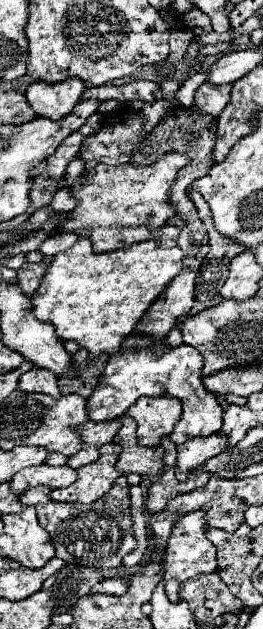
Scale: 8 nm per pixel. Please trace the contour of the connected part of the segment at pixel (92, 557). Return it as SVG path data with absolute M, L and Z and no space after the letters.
M115 482L111 492L93 504L71 504L49 500L49 488L35 486L19 496L23 506L37 508L37 520L53 540L55 556L67 564L93 566L93 568L117 568L125 554L137 548L137 538L133 536L133 518L129 508L129 484Z

